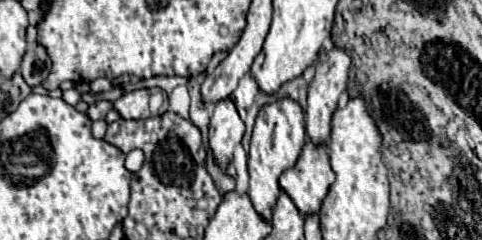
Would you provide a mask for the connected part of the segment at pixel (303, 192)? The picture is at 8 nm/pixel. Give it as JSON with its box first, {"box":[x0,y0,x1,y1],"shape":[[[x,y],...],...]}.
{"box":[279,142,335,216],"shape":[[[307,142],[297,164],[281,174],[279,184],[297,210],[303,216],[311,216],[321,210],[321,200],[325,200],[325,192],[329,192],[333,180],[335,174],[329,166],[325,146],[313,146]]]}

